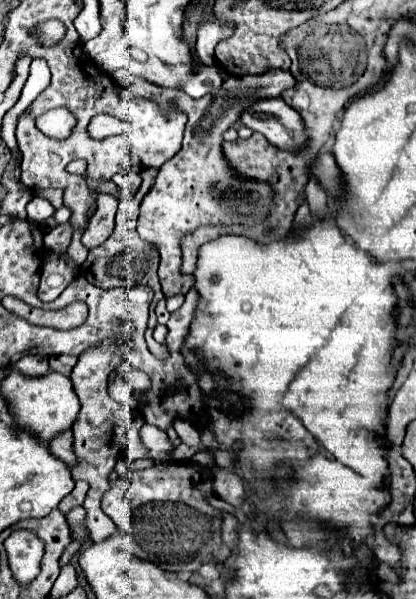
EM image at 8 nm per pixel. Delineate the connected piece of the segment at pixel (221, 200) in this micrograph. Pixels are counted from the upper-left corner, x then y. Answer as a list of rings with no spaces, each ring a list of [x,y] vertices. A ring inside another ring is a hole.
[[[269,68],[263,74],[255,76],[229,76],[219,88],[209,92],[207,96],[193,100],[185,92],[173,90],[173,88],[161,88],[157,84],[149,84],[147,80],[137,78],[131,88],[123,88],[121,96],[141,96],[155,100],[159,106],[173,102],[181,112],[189,116],[185,138],[181,150],[169,158],[155,178],[155,184],[151,186],[149,194],[143,198],[139,208],[139,236],[153,244],[159,252],[161,264],[159,264],[159,278],[163,286],[163,300],[157,304],[155,314],[161,324],[167,324],[169,314],[165,308],[165,302],[169,296],[185,294],[193,286],[193,274],[181,272],[181,240],[187,236],[187,232],[197,230],[199,226],[209,224],[261,224],[267,220],[267,214],[271,206],[275,204],[273,186],[259,182],[259,180],[243,180],[231,166],[229,160],[225,160],[223,152],[223,132],[229,130],[235,122],[239,122],[243,108],[249,108],[257,100],[269,100],[269,98],[281,98],[285,88],[293,88],[295,80],[289,70]]]

